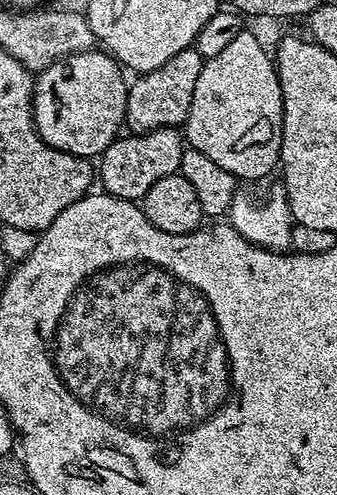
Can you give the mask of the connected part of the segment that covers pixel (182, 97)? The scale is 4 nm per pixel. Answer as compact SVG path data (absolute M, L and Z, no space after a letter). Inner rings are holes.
M189 46L177 53L177 57L169 57L161 69L142 72L136 78L139 80L132 82L127 89L126 130L142 133L186 124L187 114L193 105L193 89L197 86L197 77L201 77L204 62L201 53L194 46Z

